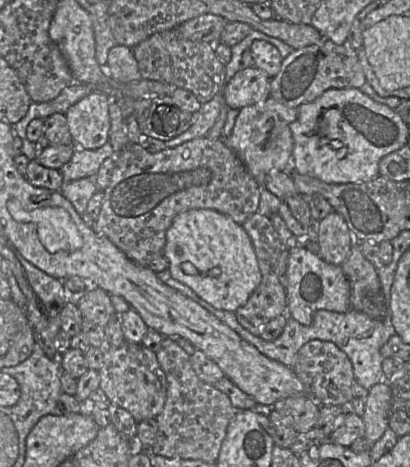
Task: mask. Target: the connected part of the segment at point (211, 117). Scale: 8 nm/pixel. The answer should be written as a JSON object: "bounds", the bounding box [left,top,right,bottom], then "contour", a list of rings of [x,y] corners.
{"bounds":[147,94,225,152],"contour":[[[217,94],[210,101],[203,103],[200,109],[192,114],[192,120],[191,120],[190,127],[184,133],[182,133],[181,135],[171,140],[164,141],[164,140],[159,140],[159,139],[149,137],[149,136],[147,137],[154,139],[155,149],[158,150],[159,152],[165,149],[179,146],[195,138],[206,137],[207,133],[210,131],[210,129],[214,126],[215,122],[217,121],[224,102],[225,101],[224,101],[222,94]]]}

